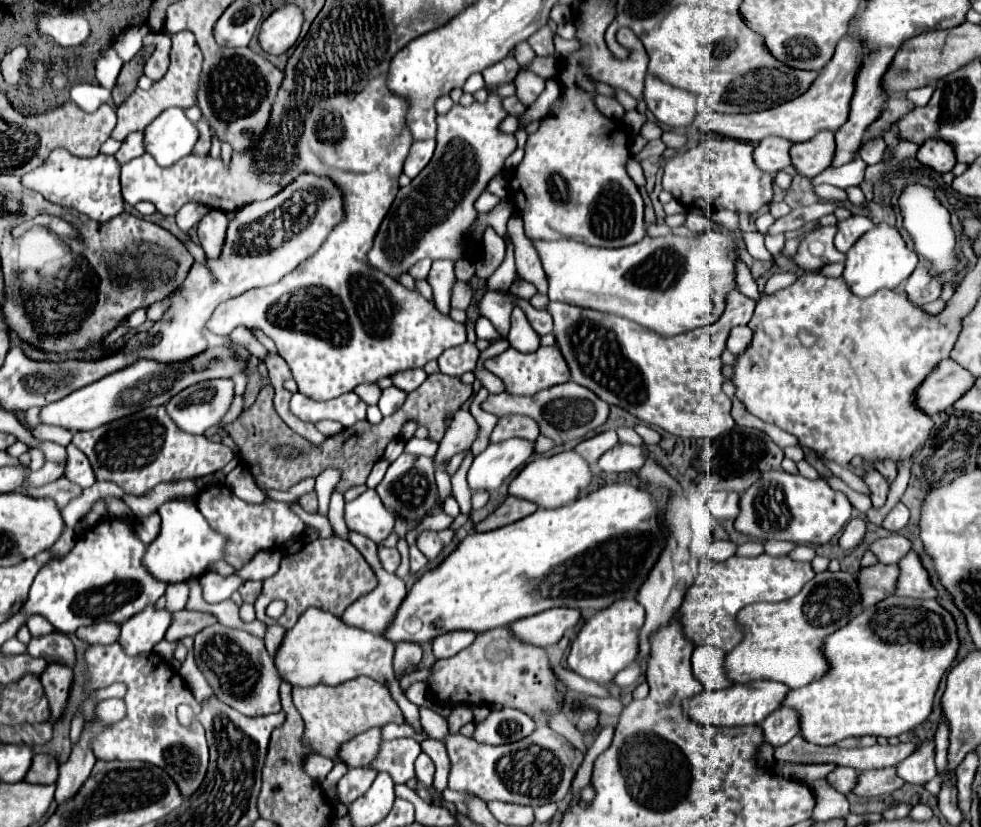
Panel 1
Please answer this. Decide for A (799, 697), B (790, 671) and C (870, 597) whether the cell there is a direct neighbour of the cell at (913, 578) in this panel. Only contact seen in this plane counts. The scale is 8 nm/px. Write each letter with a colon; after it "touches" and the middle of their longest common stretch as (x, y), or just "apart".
A: touches (913, 598)
B: apart
C: touches (896, 578)

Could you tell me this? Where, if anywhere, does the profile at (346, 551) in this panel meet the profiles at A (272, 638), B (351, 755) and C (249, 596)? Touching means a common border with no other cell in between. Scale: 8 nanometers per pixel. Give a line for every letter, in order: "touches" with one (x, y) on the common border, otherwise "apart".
A: touches (277, 624)
B: apart
C: touches (260, 592)

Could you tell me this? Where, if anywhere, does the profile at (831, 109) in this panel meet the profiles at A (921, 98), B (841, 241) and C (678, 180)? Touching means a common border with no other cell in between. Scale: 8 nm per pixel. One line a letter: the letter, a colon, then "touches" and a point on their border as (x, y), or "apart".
A: apart
B: apart
C: touches (739, 139)

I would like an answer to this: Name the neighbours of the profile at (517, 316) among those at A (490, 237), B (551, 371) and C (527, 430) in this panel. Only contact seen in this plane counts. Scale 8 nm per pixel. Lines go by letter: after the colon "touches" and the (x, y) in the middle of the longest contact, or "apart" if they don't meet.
A: apart
B: touches (524, 352)
C: apart

